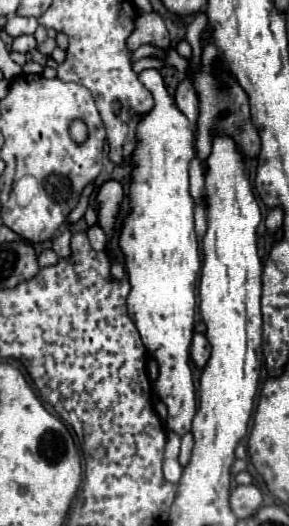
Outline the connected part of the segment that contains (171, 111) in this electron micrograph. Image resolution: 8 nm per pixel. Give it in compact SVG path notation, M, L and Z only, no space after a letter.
M148 68L138 74L138 80L152 92L154 106L150 112L140 116L136 126L136 148L132 152L132 174L128 204L130 212L122 220L122 230L118 236L120 250L124 254L126 272L130 280L128 294L128 314L134 320L144 346L160 364L160 374L156 380L156 392L168 406L166 426L168 430L182 434L182 426L190 426L196 414L196 396L190 370L190 342L194 334L194 314L196 314L196 278L200 274L200 252L194 234L194 208L196 202L188 190L188 168L194 158L194 134L188 118L176 106L174 96L170 96L160 70Z

